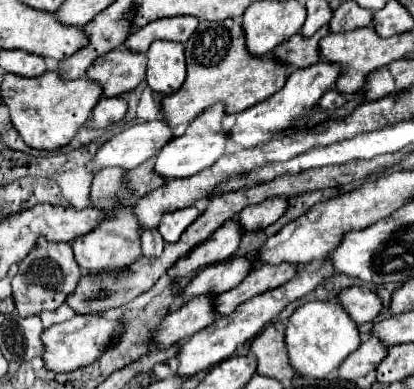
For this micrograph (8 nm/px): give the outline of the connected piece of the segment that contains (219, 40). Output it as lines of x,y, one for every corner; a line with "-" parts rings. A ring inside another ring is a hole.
225,19
221,23
199,21
197,31
185,45
185,63
185,83
179,91
165,95
161,101
163,121
169,127
191,123
197,113
215,103
223,103
229,115
249,109
255,103
261,103
263,99
277,93
289,75
289,71
281,71
281,63
273,63
273,59
249,59
249,55
245,55
245,35
239,21
233,19

